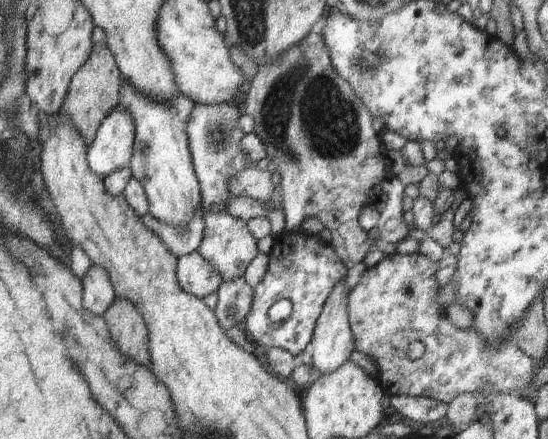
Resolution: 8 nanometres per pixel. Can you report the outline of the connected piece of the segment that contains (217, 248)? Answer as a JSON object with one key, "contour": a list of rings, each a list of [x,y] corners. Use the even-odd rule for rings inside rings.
{"contour":[[[239,102],[219,105],[195,103],[185,128],[192,164],[200,183],[201,215],[205,228],[197,252],[219,272],[222,281],[242,277],[249,262],[259,253],[257,240],[250,233],[246,221],[233,217],[225,209],[232,196],[229,192],[230,179],[241,170],[256,167],[256,164],[249,162],[241,147],[245,134],[238,120],[243,113]]]}

